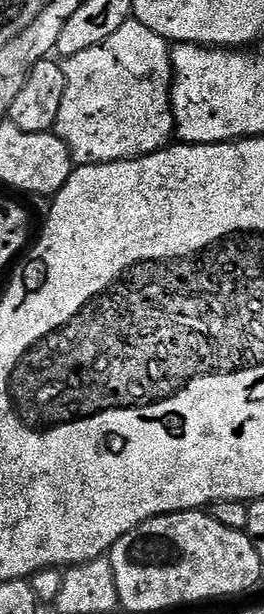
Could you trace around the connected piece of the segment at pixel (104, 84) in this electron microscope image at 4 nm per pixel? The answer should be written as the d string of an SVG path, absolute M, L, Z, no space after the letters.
M132 17L101 45L62 60L65 98L53 134L65 141L72 164L101 167L113 161L146 159L172 142L171 48L167 40Z

